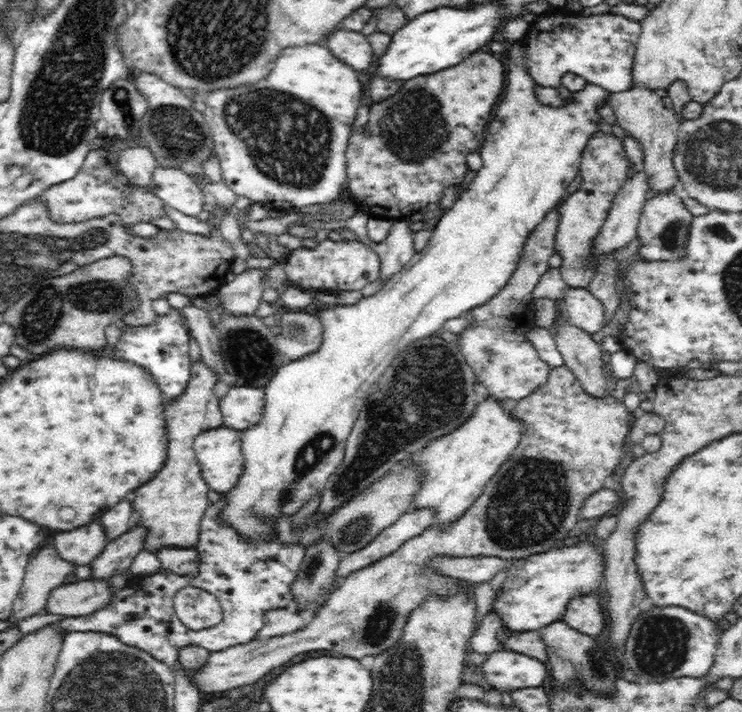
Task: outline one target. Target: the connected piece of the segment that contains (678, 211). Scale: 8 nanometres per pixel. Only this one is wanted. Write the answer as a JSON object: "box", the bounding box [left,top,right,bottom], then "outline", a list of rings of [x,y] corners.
{"box":[636,192,693,261],"outline":[[[672,192],[651,196],[645,203],[638,222],[636,238],[640,240],[640,245],[637,256],[643,260],[660,261],[685,257],[688,229],[693,217],[685,210],[682,200]]]}

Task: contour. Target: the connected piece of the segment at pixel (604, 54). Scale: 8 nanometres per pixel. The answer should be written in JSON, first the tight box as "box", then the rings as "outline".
{"box":[524,12,640,93],"outline":[[[612,12],[590,16],[542,16],[524,36],[527,47],[524,67],[536,86],[558,88],[564,74],[576,73],[588,83],[600,85],[611,93],[623,93],[632,88],[632,60],[640,33],[639,22]]]}

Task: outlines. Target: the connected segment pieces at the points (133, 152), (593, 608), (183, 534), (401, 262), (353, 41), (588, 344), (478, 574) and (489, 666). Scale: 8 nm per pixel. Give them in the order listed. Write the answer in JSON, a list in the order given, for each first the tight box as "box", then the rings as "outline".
[{"box":[117,147,157,188],"outline":[[[148,147],[125,148],[119,156],[117,165],[134,185],[151,188],[152,177],[157,166]]]},{"box":[563,595,606,636],"outline":[[[596,595],[572,597],[563,616],[564,623],[585,635],[600,636],[606,620]]]},{"box":[129,362,222,554],"outline":[[[196,362],[192,365],[184,392],[165,405],[168,442],[164,468],[129,497],[134,509],[135,526],[142,525],[146,529],[142,544],[144,551],[156,554],[166,547],[196,548],[201,521],[212,503],[208,500],[209,486],[203,479],[195,455],[195,440],[202,432],[222,426],[222,413],[212,392],[216,382],[218,378],[212,368],[208,368],[206,363]]]},{"box":[366,219,417,284],"outline":[[[409,219],[394,221],[390,234],[380,244],[370,242],[370,238],[366,242],[380,260],[378,281],[381,284],[409,264],[417,252],[414,249],[414,233],[410,230],[409,224]]]},{"box":[322,27,377,72],"outline":[[[340,27],[322,43],[336,58],[358,72],[370,71],[377,58],[367,36],[356,31],[346,31]]]},{"box":[555,321,608,397],"outline":[[[564,321],[557,328],[555,342],[564,364],[574,373],[580,387],[592,397],[608,395],[600,346],[584,330]]]},{"box":[431,556,512,583],"outline":[[[452,556],[436,557],[431,560],[433,568],[442,574],[461,578],[467,582],[488,583],[499,572],[508,573],[512,560],[497,556],[464,557]]]},{"box":[482,648,551,693],"outline":[[[506,648],[493,653],[488,653],[486,662],[482,666],[482,671],[487,675],[488,684],[498,693],[508,693],[513,689],[542,687],[545,678],[551,674],[546,669],[546,665],[537,658],[520,652],[514,652],[513,650],[508,650]]]}]

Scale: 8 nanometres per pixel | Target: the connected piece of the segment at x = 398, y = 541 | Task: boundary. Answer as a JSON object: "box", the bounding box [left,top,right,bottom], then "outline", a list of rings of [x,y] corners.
{"box":[337,508,433,579],"outline":[[[415,508],[403,514],[392,526],[385,528],[364,548],[344,556],[337,568],[337,576],[342,579],[354,570],[360,570],[388,554],[398,550],[407,540],[418,536],[433,523],[432,508]]]}

